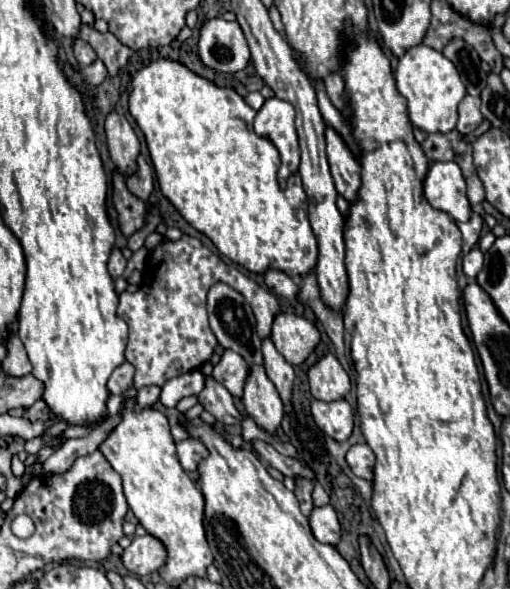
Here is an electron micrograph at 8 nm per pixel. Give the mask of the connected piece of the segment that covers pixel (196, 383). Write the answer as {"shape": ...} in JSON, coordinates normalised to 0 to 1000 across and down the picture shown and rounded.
{"shape":[[[394,628],[367,632],[359,638],[335,642],[316,659],[316,683],[320,683],[320,689],[343,693],[355,676],[363,676],[363,672],[386,672],[398,662],[402,645],[406,645],[406,638]]]}

